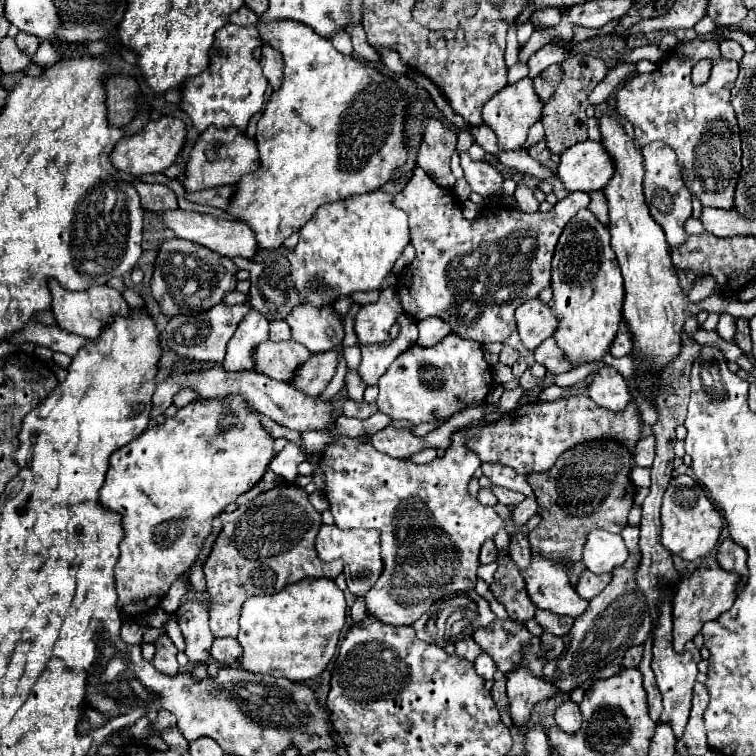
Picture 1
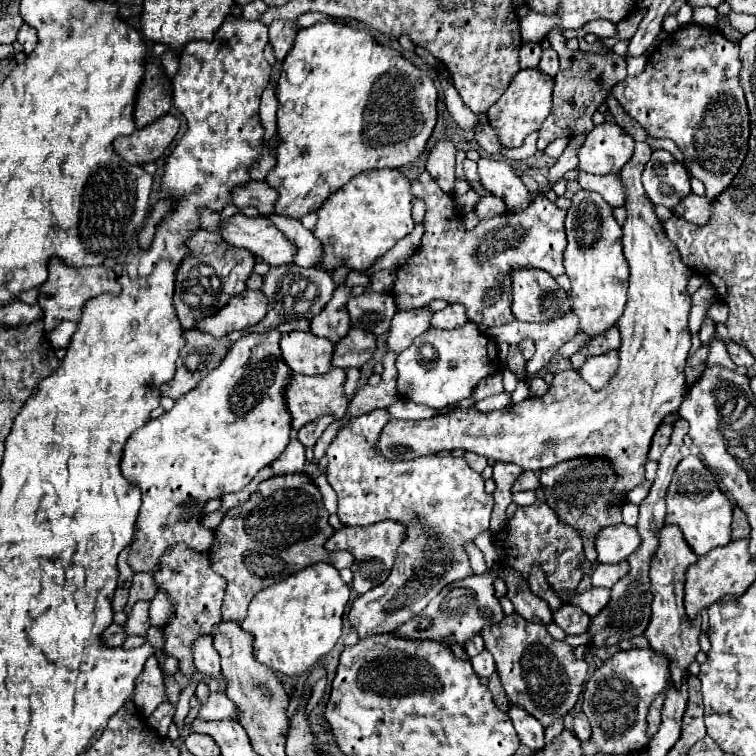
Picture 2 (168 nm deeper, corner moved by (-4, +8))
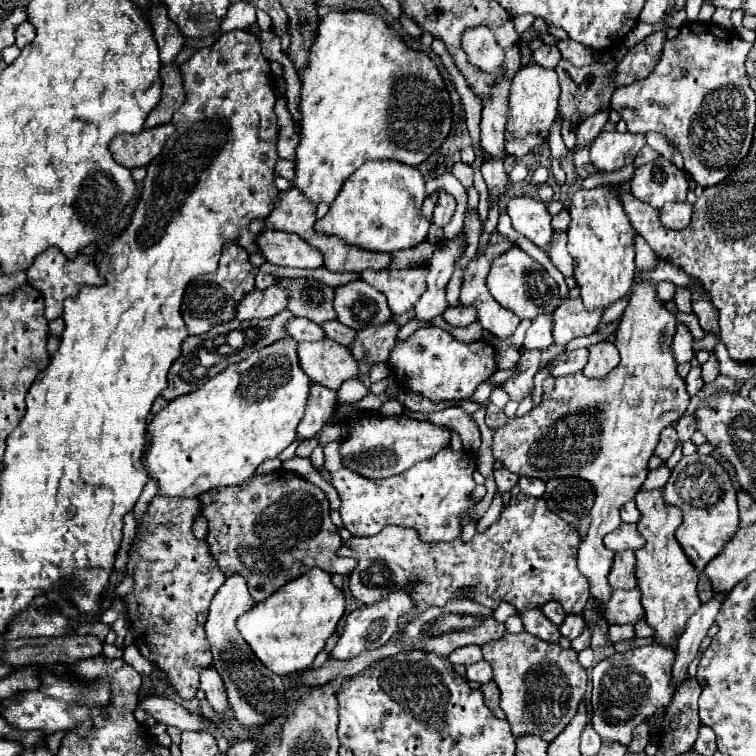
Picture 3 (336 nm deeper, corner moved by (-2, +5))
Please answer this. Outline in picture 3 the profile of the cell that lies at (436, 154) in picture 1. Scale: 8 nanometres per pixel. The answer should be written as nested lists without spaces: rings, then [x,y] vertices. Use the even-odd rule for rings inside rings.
[[[440,191],[440,199],[436,203],[436,209],[434,209],[434,217],[432,221],[438,225],[438,227],[444,227],[450,223],[452,215],[454,215],[454,209],[456,209],[456,201],[452,195]]]

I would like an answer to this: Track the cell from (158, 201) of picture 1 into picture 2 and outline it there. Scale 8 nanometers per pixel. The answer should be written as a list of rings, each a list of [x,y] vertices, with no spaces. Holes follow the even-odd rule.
[[[208,208],[200,210],[200,224],[202,224],[202,228],[206,228],[210,232],[218,232],[218,222],[220,222],[220,216],[214,210],[208,210]]]

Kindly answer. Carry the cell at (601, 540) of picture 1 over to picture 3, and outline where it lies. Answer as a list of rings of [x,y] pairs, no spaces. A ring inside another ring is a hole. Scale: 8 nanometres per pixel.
[[[620,523],[618,529],[614,529],[612,533],[608,533],[604,537],[604,545],[612,551],[624,551],[624,549],[640,549],[644,545],[644,537],[638,533],[636,525],[630,523]]]

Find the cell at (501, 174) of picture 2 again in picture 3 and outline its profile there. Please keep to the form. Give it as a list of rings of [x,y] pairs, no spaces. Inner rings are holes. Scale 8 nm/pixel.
[[[512,197],[508,203],[508,215],[518,233],[528,237],[542,251],[550,249],[552,239],[552,217],[542,201],[530,197]]]

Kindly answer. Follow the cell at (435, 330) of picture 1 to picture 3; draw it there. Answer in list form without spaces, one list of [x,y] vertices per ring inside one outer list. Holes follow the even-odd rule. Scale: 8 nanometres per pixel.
[[[464,305],[448,307],[444,311],[444,319],[454,327],[466,327],[466,325],[478,321],[478,311],[474,307],[464,307]]]

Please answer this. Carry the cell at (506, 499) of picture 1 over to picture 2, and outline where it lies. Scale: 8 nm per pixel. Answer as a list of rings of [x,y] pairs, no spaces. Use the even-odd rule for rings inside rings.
[[[522,472],[518,476],[518,480],[512,486],[512,492],[520,492],[520,490],[536,490],[540,486],[540,480],[534,472]]]

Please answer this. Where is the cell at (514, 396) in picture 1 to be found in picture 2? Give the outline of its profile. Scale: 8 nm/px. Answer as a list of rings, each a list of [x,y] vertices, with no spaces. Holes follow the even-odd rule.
[[[502,392],[502,394],[494,394],[494,396],[488,396],[480,402],[476,402],[476,408],[482,410],[482,412],[488,412],[488,410],[500,410],[500,408],[506,408],[510,404],[510,394],[508,392]]]

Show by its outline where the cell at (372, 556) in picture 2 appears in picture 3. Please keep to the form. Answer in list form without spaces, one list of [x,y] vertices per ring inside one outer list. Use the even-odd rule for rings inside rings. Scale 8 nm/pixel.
[[[520,493],[502,507],[502,515],[494,525],[490,525],[484,533],[476,533],[468,543],[464,543],[460,537],[450,543],[424,543],[420,541],[414,529],[388,525],[374,537],[352,537],[340,547],[338,555],[354,557],[358,561],[358,567],[350,573],[350,591],[364,605],[378,603],[386,599],[388,593],[406,589],[410,585],[408,593],[414,599],[414,609],[410,611],[410,615],[402,615],[398,619],[398,633],[400,633],[416,615],[424,613],[430,607],[444,607],[448,601],[458,597],[472,599],[492,611],[500,605],[500,601],[510,603],[518,611],[542,607],[548,601],[558,601],[566,613],[580,615],[590,597],[590,591],[588,581],[580,575],[576,567],[578,545],[580,545],[578,531],[570,527],[566,521],[562,521],[556,513],[552,513],[546,507],[544,499],[526,497],[524,493]]]

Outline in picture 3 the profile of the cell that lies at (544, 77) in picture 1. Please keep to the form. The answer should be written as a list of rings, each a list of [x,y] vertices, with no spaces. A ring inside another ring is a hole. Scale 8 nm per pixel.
[[[540,45],[534,51],[534,63],[546,67],[546,69],[554,69],[560,61],[560,51],[556,45]]]

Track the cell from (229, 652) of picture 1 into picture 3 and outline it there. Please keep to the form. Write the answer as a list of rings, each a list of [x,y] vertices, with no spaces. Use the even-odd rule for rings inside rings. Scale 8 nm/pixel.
[[[230,575],[226,577],[224,585],[216,591],[212,605],[210,605],[210,613],[208,613],[208,621],[206,621],[206,639],[210,643],[210,651],[212,651],[212,667],[220,673],[224,685],[226,685],[226,693],[228,693],[228,701],[230,707],[238,719],[238,723],[252,733],[256,727],[286,715],[286,689],[282,679],[276,673],[270,673],[270,669],[266,669],[258,657],[254,657],[252,649],[246,645],[246,641],[242,639],[242,635],[238,633],[236,627],[236,619],[250,611],[254,607],[254,599],[250,599],[250,591],[246,585],[246,579],[240,575]]]

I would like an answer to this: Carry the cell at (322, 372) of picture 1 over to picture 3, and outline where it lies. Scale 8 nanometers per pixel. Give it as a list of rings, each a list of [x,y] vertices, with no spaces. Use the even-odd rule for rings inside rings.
[[[392,319],[386,325],[368,325],[366,329],[358,331],[356,341],[350,345],[352,355],[358,361],[368,361],[368,363],[378,363],[378,361],[388,361],[390,351],[396,343],[398,335],[398,323]]]

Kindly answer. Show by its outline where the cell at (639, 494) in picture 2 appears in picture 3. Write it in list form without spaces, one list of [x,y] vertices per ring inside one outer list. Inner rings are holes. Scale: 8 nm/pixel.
[[[662,463],[658,469],[652,469],[648,473],[648,479],[644,481],[642,489],[662,489],[666,485],[668,477],[670,477],[670,469],[666,467],[666,463]]]

